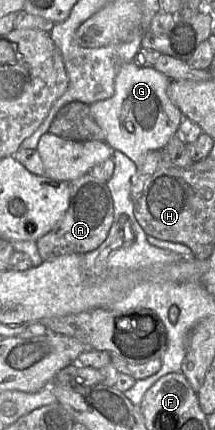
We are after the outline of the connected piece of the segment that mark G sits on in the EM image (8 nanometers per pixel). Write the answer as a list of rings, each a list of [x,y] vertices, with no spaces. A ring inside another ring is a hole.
[[[133,62],[123,64],[116,75],[114,95],[106,100],[89,105],[96,123],[105,133],[105,142],[113,149],[123,152],[140,168],[146,155],[151,151],[161,151],[170,139],[177,134],[183,115],[167,95],[170,79],[164,74],[148,67],[139,67]]]

